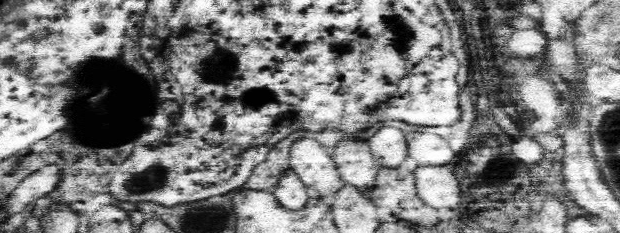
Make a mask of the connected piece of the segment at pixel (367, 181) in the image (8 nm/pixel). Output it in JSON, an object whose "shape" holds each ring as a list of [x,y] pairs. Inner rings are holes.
{"shape":[[[341,138],[335,146],[333,160],[337,164],[343,184],[351,184],[365,194],[371,192],[381,164],[375,160],[369,142],[361,142],[355,138]]]}

